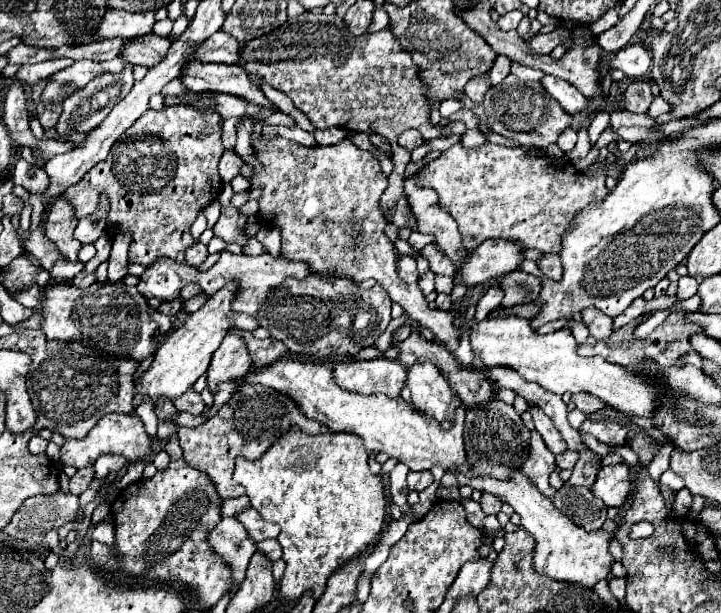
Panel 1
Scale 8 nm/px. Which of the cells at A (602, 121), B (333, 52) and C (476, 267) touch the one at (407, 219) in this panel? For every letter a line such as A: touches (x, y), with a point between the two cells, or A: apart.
A: apart
B: touches (394, 203)
C: apart

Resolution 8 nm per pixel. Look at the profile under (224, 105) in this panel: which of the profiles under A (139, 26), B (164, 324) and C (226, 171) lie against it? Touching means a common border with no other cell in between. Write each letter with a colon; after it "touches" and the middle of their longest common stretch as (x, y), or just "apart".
A: apart
B: apart
C: apart

